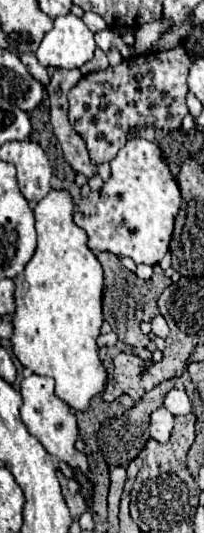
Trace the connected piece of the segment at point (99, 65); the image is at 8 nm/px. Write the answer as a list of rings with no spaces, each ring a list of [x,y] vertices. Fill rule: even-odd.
[[[98,49],[96,53],[94,53],[94,59],[90,61],[90,63],[86,63],[80,71],[86,75],[86,73],[92,73],[92,71],[102,71],[102,69],[108,69],[109,62],[107,59],[107,55]]]

